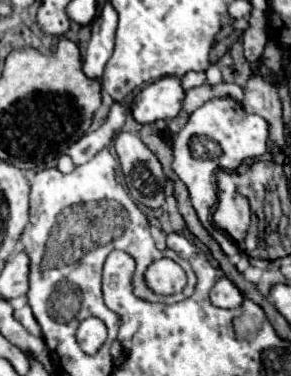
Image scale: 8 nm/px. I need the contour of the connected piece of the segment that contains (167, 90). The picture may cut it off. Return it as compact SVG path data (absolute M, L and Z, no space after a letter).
M161 77L149 85L145 85L135 97L131 115L137 123L153 123L157 119L173 119L183 107L185 91L181 87L179 77Z

